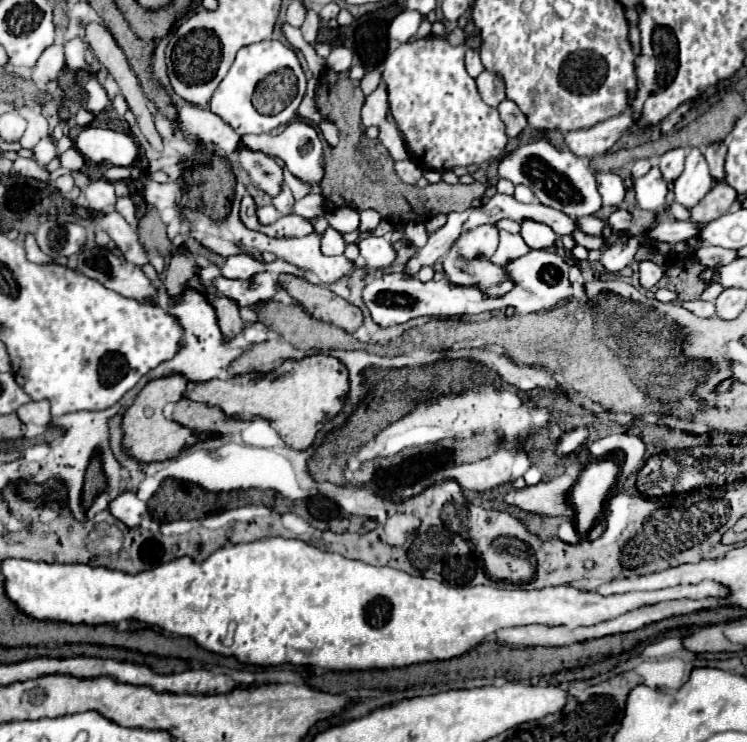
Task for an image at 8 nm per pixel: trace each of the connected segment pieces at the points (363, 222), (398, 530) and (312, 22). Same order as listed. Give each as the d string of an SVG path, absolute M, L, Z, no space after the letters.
M361 211L359 213L359 227L357 231L359 233L367 233L367 231L373 231L381 221L381 215L377 211Z
M397 513L387 519L381 539L389 545L403 545L405 539L419 527L419 519L409 513Z
M309 9L307 19L305 19L303 27L301 27L301 33L303 33L303 39L305 39L311 47L313 47L315 41L317 41L317 31L319 31L319 17L317 17L315 11Z

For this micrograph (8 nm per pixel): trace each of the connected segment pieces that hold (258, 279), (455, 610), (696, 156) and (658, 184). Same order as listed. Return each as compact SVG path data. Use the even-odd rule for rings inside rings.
M261 271L247 281L231 281L223 277L213 279L209 287L213 287L219 297L233 299L239 307L253 307L261 301L273 299L277 291L277 279L269 271Z
M269 537L253 543L229 545L217 549L203 563L195 563L191 557L181 557L137 575L111 571L105 567L61 565L25 559L3 561L1 573L5 575L7 597L33 619L87 623L87 625L101 623L117 625L119 621L135 619L171 631L175 635L191 637L207 651L219 653L223 657L237 657L241 663L247 665L275 667L291 663L313 667L319 665L323 669L335 671L393 669L427 661L455 659L467 653L469 649L481 645L487 637L495 635L503 627L521 627L533 623L567 625L567 627L595 625L605 619L613 619L617 615L633 611L637 607L661 601L707 599L707 597L727 599L731 595L729 587L715 581L703 581L699 585L677 585L645 593L623 593L611 597L603 597L595 591L585 591L571 585L555 585L543 589L513 589L513 591L495 589L489 585L449 587L435 579L409 575L393 567L375 567L363 561L345 559L343 555L321 551L299 539L283 539L283 537ZM229 621L237 623L237 631L233 643L229 647L223 647Z
M691 147L687 153L685 169L673 183L675 203L691 209L695 207L709 191L711 191L713 177L709 173L709 165L705 155L699 147Z
M657 165L649 169L643 177L635 179L635 193L637 193L637 205L641 209L661 209L665 205L665 195L667 195L667 181L663 179L661 171Z

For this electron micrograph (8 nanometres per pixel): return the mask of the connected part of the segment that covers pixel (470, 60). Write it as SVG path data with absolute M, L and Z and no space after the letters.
M467 47L467 51L465 51L465 67L467 67L467 73L469 73L473 79L485 69L483 63L481 63L479 53L477 53L475 49L471 49L471 47Z

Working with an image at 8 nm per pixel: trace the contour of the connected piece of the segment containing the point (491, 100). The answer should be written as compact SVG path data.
M483 71L483 73L475 79L475 83L477 83L477 89L479 89L481 99L483 99L487 105L497 107L497 105L505 99L505 85L503 85L503 81L501 81L497 75L493 75L493 73L489 73L489 71Z

